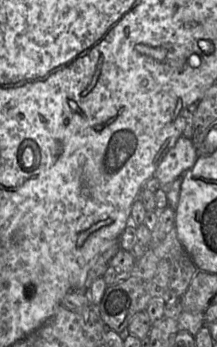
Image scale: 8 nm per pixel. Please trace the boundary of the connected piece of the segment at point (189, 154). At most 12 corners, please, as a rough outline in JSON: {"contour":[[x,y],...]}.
{"contour":[[182,135],[160,161],[154,176],[176,210],[182,176],[198,156]]}

